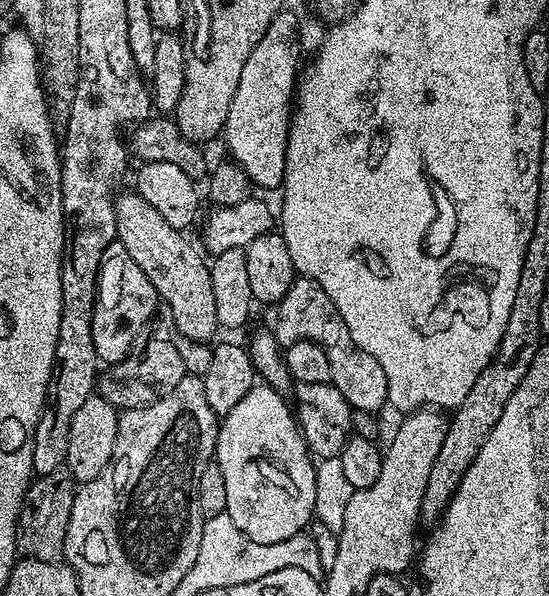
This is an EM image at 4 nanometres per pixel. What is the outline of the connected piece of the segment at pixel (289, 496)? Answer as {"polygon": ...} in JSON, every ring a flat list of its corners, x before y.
{"polygon":[[256,385,232,408,232,413,221,416,218,429,216,462,220,465,220,473,224,473,224,490,228,493,224,514,236,521,240,533,257,543,288,541,288,537,303,534,307,530,306,522,315,518,316,463,291,404,282,399,285,399,283,392]]}

